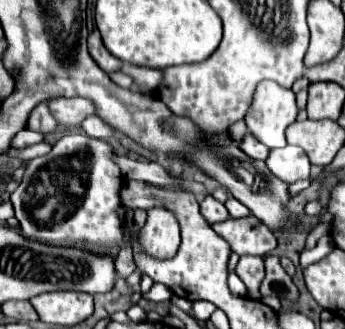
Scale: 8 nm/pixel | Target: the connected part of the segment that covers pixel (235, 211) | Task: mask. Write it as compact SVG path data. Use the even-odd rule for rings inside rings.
M228 197L228 201L226 201L224 205L226 205L226 209L228 209L230 217L246 217L246 215L250 215L248 207L244 207L244 205L242 205L238 199L232 199L232 197Z

